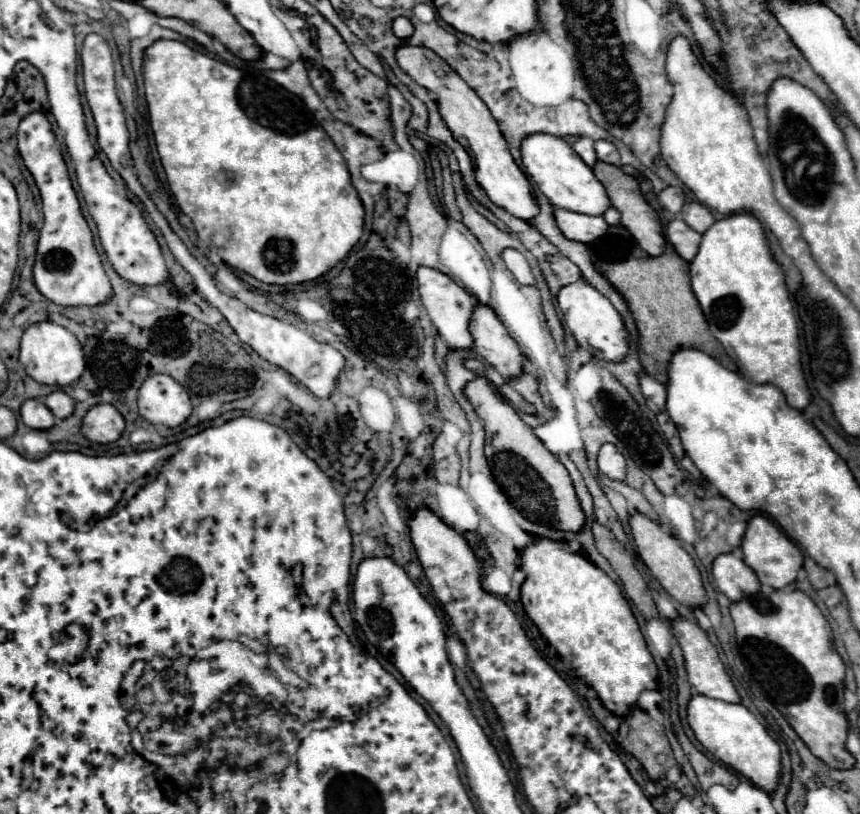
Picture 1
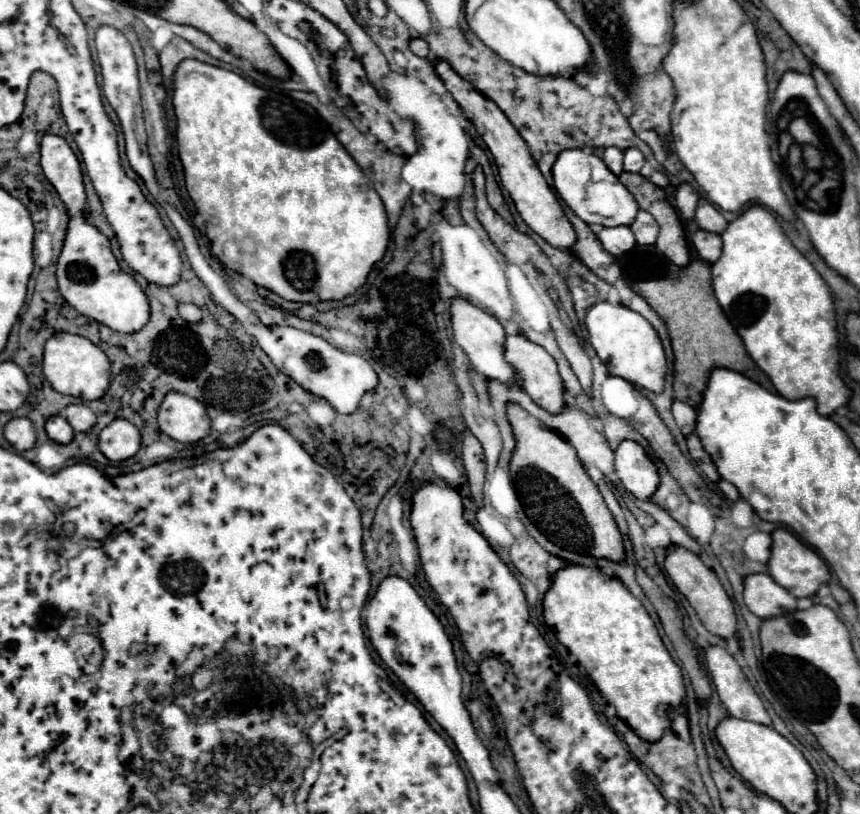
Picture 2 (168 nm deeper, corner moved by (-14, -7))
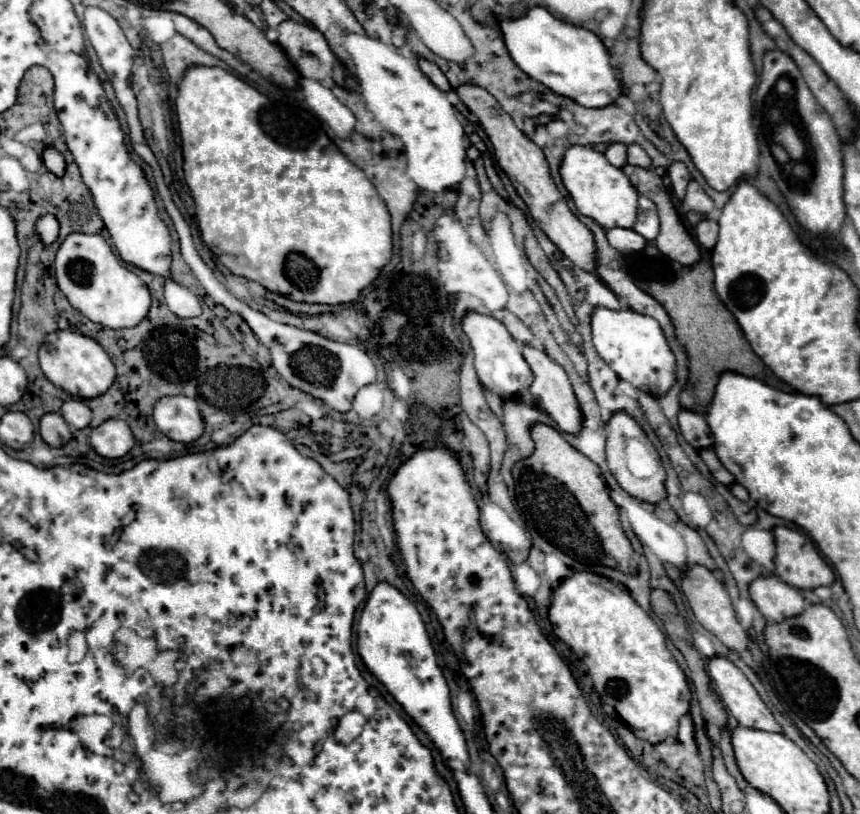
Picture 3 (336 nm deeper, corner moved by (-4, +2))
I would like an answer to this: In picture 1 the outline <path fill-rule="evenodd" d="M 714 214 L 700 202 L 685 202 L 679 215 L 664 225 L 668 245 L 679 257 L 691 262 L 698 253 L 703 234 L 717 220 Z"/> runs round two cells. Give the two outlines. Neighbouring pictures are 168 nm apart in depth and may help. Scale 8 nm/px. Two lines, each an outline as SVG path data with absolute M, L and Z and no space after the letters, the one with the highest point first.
M689 201L685 202L679 216L688 224L688 226L692 227L694 231L704 234L717 220L714 214L714 211L705 207L702 203Z
M679 215L664 225L665 238L679 257L691 262L698 253L703 234L694 231Z

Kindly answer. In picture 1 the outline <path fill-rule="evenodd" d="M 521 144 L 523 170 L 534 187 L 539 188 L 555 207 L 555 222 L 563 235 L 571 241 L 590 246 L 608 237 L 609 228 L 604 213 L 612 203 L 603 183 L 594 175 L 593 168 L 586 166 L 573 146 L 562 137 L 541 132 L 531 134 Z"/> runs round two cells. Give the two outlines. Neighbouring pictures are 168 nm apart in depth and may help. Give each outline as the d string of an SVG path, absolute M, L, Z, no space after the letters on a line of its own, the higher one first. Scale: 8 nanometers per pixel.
M538 132L523 139L521 144L521 159L525 174L555 208L584 215L604 216L606 210L612 206L606 189L594 175L593 168L586 166L573 146L564 138Z
M555 208L554 217L560 231L571 241L594 246L597 240L608 237L609 228L604 216L584 215Z

